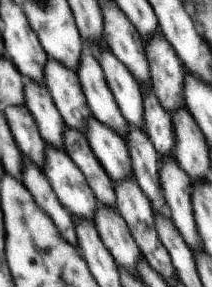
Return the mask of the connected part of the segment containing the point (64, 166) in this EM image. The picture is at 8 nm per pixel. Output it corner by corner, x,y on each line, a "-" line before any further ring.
48,143
44,144
42,170
56,198
70,216
74,216
74,222
78,217
92,221
98,202
86,179
63,149

